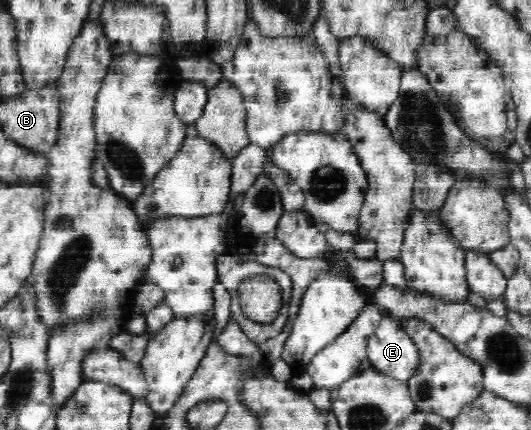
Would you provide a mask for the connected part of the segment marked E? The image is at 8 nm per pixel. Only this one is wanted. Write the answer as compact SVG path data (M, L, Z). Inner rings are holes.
M379 307L383 315L379 320L380 324L376 326L374 333L368 338L366 359L370 361L371 368L375 371L401 381L407 381L420 362L418 348L405 330L401 328L401 321L387 312L386 308Z

